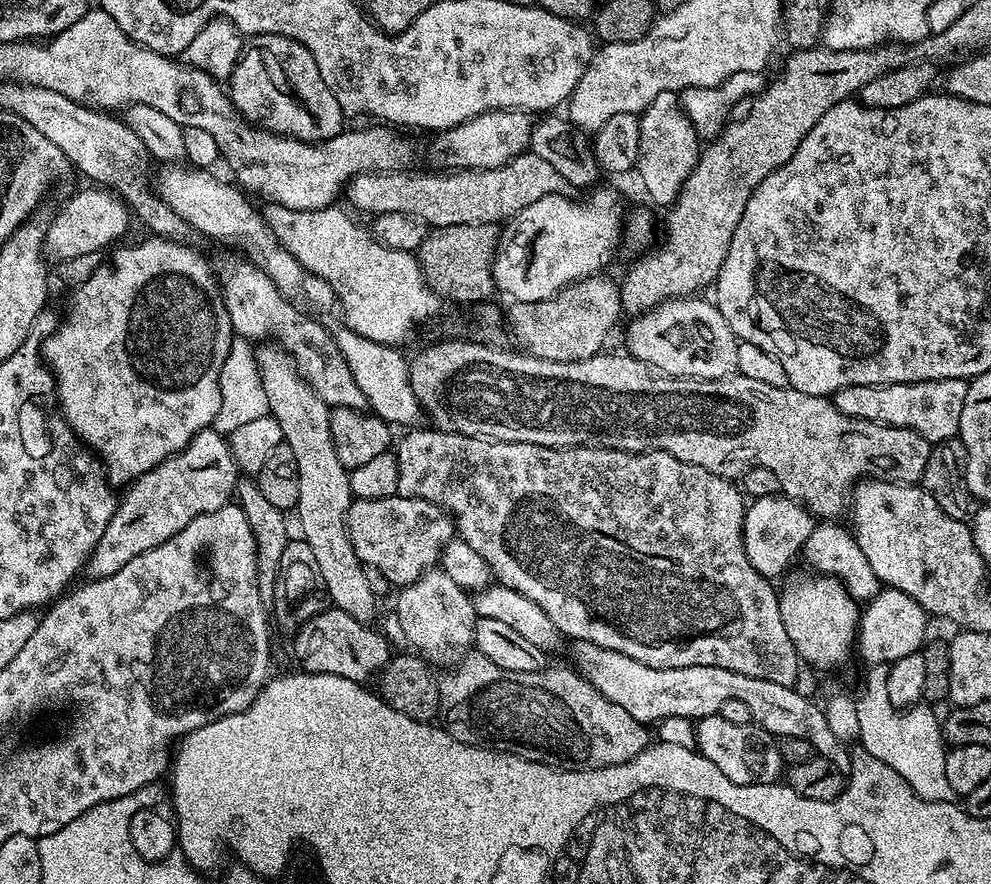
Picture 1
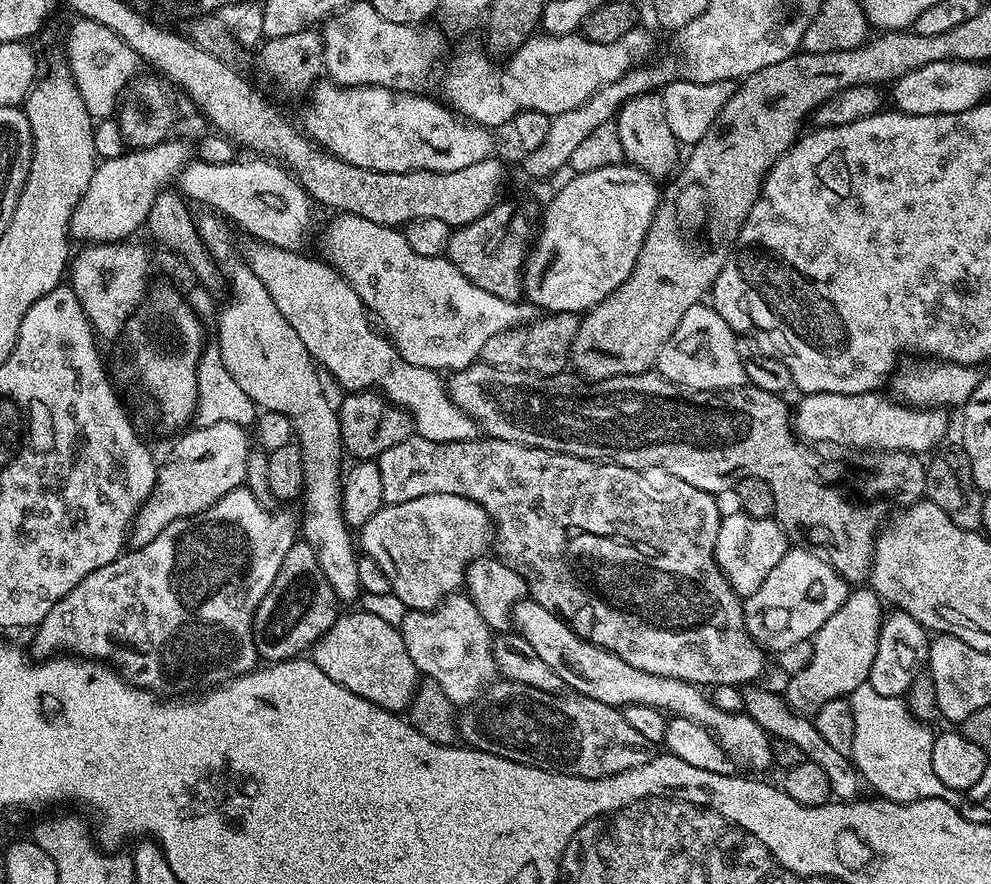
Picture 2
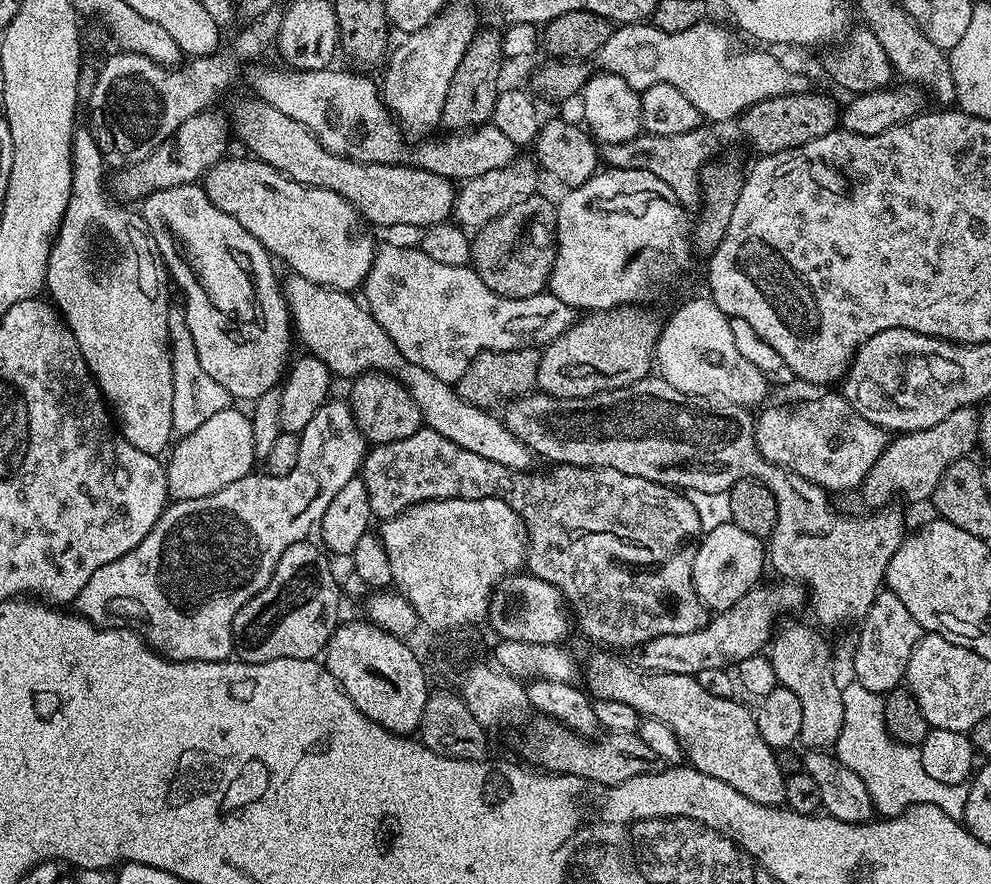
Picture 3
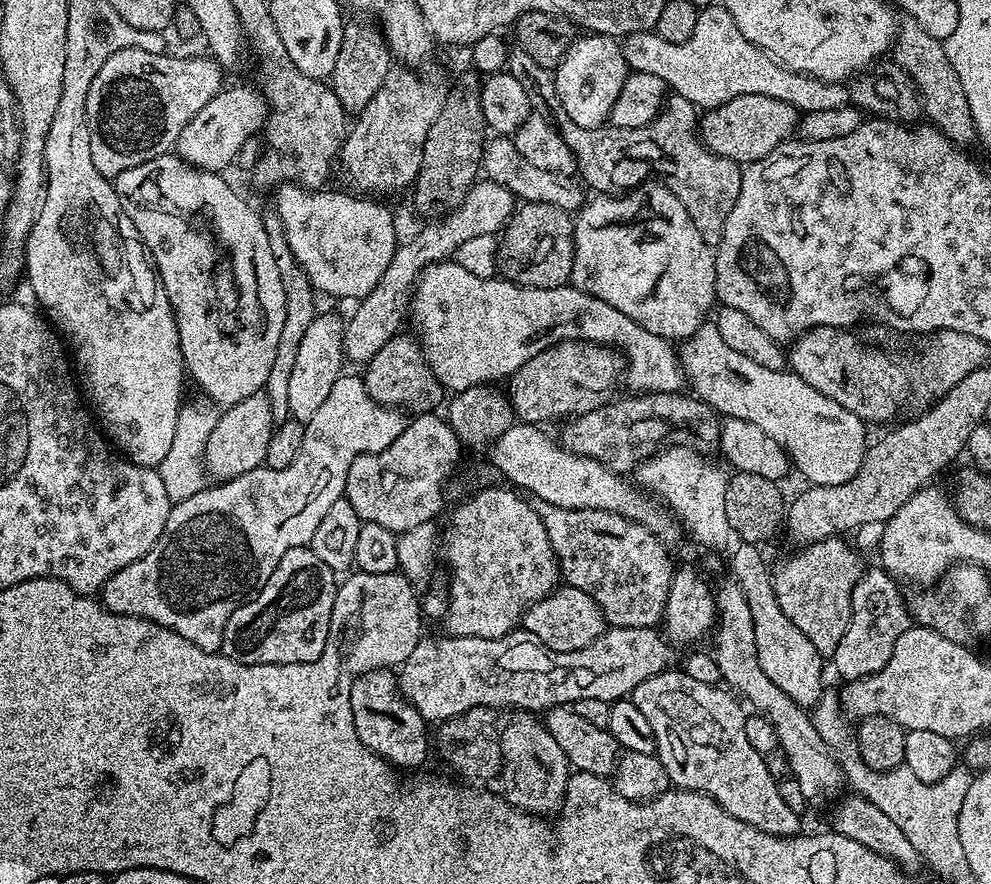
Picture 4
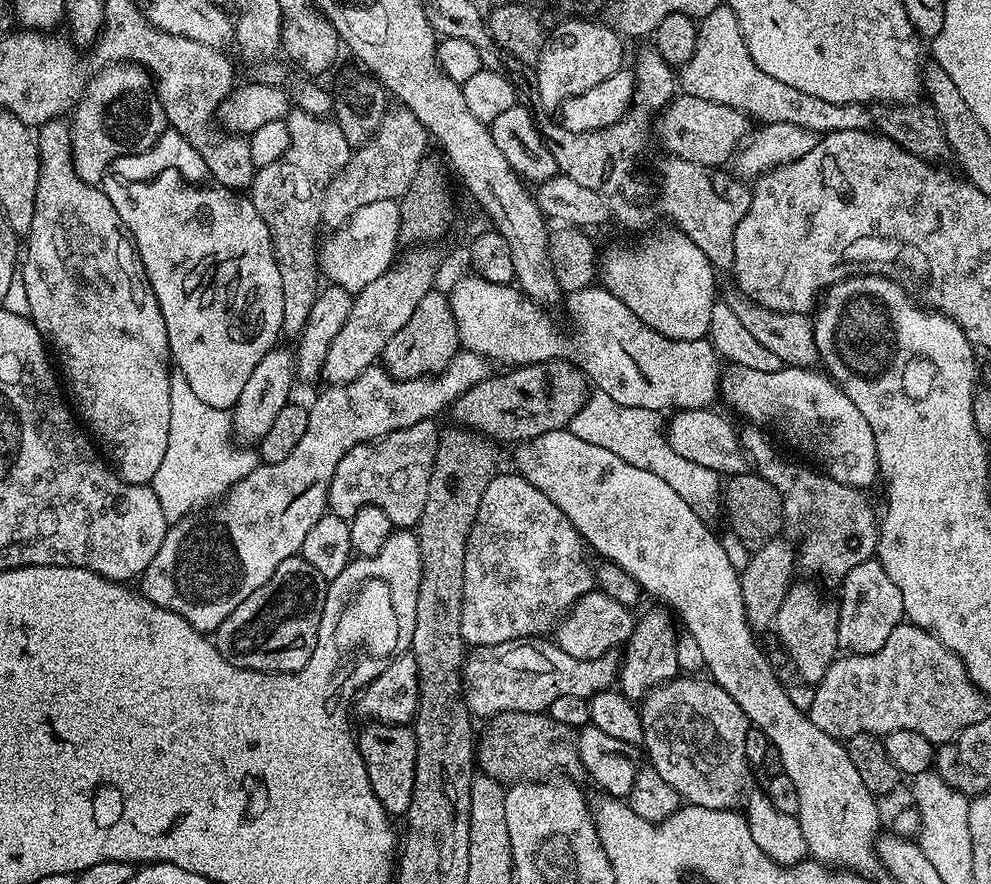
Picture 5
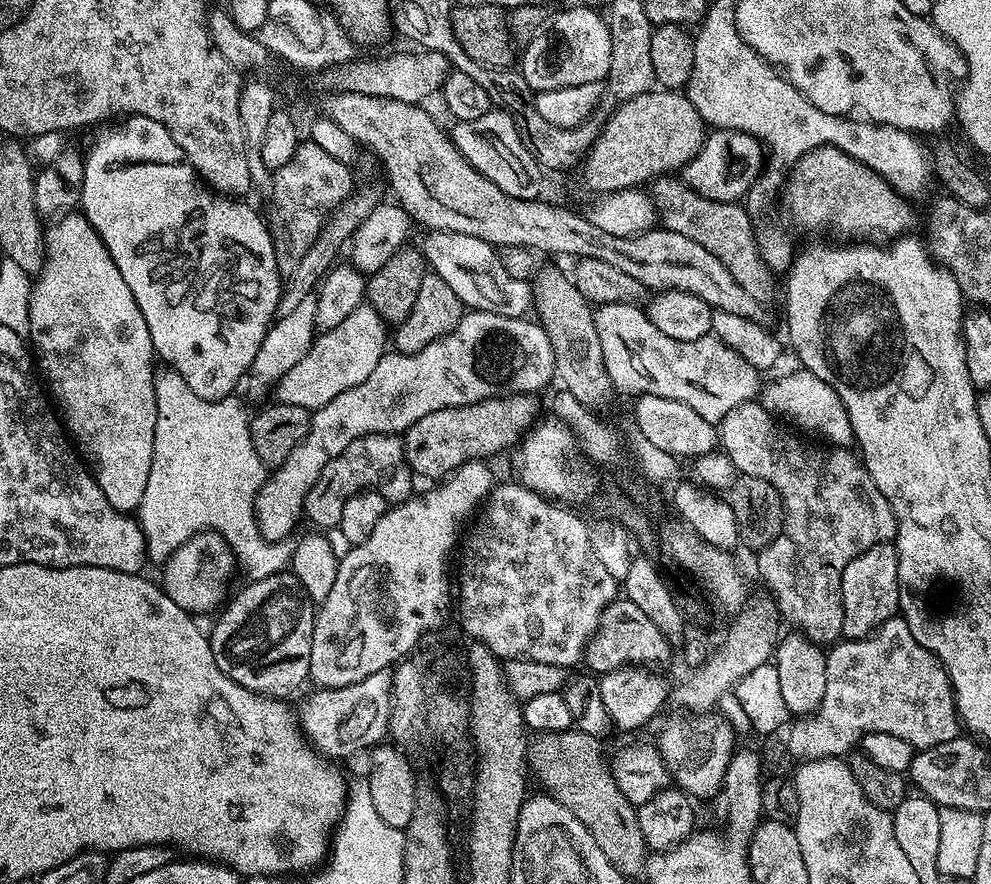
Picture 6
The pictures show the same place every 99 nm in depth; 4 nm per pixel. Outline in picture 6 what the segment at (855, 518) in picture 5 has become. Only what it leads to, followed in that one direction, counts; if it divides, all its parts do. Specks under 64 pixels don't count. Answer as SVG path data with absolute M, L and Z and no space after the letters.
M747 400L742 402L742 406L734 406L734 410L730 410L730 414L726 414L718 425L718 444L722 452L728 456L730 462L736 467L737 473L742 476L753 476L754 478L763 478L765 482L770 482L770 486L774 486L774 490L778 490L778 494L784 503L784 525L778 534L778 538L774 538L774 542L770 546L759 549L756 560L756 572L760 575L760 580L765 584L767 595L771 596L776 602L776 608L780 612L783 623L785 625L793 624L793 629L799 630L803 635L807 636L814 644L821 646L831 646L841 639L844 630L844 611L842 610L842 574L846 570L846 566L850 566L850 562L854 562L854 558L858 558L858 554L862 554L866 550L870 550L879 544L886 544L896 539L896 516L892 512L892 503L880 493L878 486L874 486L874 482L870 478L870 474L866 471L863 463L855 451L849 450L844 446L821 446L819 443L807 444L803 435L797 434L795 431L789 430L777 417L768 412L763 404L756 400Z

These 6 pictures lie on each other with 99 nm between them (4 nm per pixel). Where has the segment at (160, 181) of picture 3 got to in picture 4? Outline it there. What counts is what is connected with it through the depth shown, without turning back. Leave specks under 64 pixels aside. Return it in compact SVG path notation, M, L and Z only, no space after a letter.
M228 86L219 92L178 134L175 154L185 163L202 171L220 174L225 171L223 168L231 169L238 150L242 150L242 142L253 139L263 129L270 111L263 95L255 87L252 88Z

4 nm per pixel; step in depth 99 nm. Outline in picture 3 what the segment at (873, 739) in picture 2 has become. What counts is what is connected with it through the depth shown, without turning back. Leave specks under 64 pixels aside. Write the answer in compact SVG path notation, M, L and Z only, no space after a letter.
M855 682L843 685L842 702L845 703L845 721L834 747L834 755L854 774L858 774L869 791L875 811L881 817L898 816L914 804L933 804L947 816L960 820L964 814L968 784L934 782L922 770L919 747L900 744L887 731L884 721L884 703L881 693L866 690Z

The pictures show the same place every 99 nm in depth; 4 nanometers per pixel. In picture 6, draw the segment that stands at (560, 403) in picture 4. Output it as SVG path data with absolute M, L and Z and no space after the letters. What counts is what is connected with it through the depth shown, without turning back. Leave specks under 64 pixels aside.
M535 395L499 396L477 404L464 404L446 410L434 410L430 414L426 414L426 418L418 418L418 422L414 422L414 426L410 426L407 432L403 433L404 458L419 479L421 476L424 480L432 480L428 482L443 481L453 475L456 469L463 466L467 460L487 461L488 456L498 455L503 448L511 449L519 444L541 415L541 413L539 414L540 404L536 400L539 399Z

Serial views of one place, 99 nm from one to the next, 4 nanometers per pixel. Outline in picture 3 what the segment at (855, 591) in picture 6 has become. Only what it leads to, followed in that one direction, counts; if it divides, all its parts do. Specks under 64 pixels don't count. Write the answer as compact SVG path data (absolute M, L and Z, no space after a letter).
M882 590L868 607L868 613L859 621L860 637L856 640L856 653L852 656L852 672L855 683L866 686L866 690L888 694L899 689L904 680L904 671L910 662L910 654L920 640L920 624L902 606L898 594Z

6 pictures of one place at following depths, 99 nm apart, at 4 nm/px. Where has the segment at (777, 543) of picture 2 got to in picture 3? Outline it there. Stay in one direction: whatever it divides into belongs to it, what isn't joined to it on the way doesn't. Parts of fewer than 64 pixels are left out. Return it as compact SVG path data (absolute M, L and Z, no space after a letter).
M731 522L715 526L703 533L692 559L692 584L696 588L696 597L713 613L724 612L734 606L734 602L738 602L738 598L742 598L751 588L757 587L759 580L756 579L759 578L763 566L766 566L766 544L761 537L746 534L746 530Z

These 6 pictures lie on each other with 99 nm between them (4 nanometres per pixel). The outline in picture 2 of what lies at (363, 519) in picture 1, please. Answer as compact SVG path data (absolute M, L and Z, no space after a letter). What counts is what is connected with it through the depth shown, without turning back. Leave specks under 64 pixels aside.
M426 494L410 502L385 504L370 522L358 528L358 544L363 555L382 568L382 573L389 579L391 595L397 596L408 610L431 610L446 597L459 593L465 587L464 573L469 564L489 551L493 536L492 519L486 510L465 496L454 494Z

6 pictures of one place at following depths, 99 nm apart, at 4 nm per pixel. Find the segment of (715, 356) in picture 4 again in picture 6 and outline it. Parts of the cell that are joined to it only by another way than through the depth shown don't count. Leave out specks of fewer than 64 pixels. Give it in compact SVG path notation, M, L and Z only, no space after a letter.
M797 370L789 376L780 376L777 380L770 381L769 384L767 381L759 393L758 400L773 416L787 422L801 433L813 432L814 435L821 436L821 438L816 438L832 446L848 446L853 443L854 437L848 412L832 388L826 386L814 374Z

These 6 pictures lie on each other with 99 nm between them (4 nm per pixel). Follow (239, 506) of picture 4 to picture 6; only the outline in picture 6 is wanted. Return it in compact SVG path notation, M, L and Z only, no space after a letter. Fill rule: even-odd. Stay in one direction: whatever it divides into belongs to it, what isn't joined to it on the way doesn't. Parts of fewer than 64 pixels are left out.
M465 311L458 326L449 336L430 342L417 352L385 351L384 356L374 366L370 378L350 390L342 390L334 402L326 402L326 406L312 412L312 425L308 437L286 458L286 462L275 469L265 479L256 496L256 520L260 523L260 533L266 540L283 540L291 537L296 523L304 516L306 494L310 494L310 486L318 482L322 470L350 442L363 436L374 434L403 434L407 432L418 418L426 418L434 410L446 410L464 404L477 404L499 396L530 396L540 394L540 391L553 382L555 372L554 351L550 346L550 338L546 330L535 319L518 317L503 317L498 313ZM209 530L194 533L185 544L178 546L178 550L174 550L172 556L163 561L162 568L164 593L174 598L182 610L199 614L208 612L211 608L219 609L225 603L229 595L228 579L232 576L232 568L234 569L234 557L227 542L218 533Z

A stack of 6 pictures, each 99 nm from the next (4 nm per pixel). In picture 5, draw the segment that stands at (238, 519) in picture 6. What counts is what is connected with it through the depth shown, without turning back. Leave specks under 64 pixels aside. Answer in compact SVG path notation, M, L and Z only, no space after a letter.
M173 371L170 378L170 438L166 438L166 455L150 485L154 494L158 494L162 514L175 522L217 503L257 466L257 453L234 439L231 411L206 406L206 402L190 390L190 382L186 382L184 375Z

